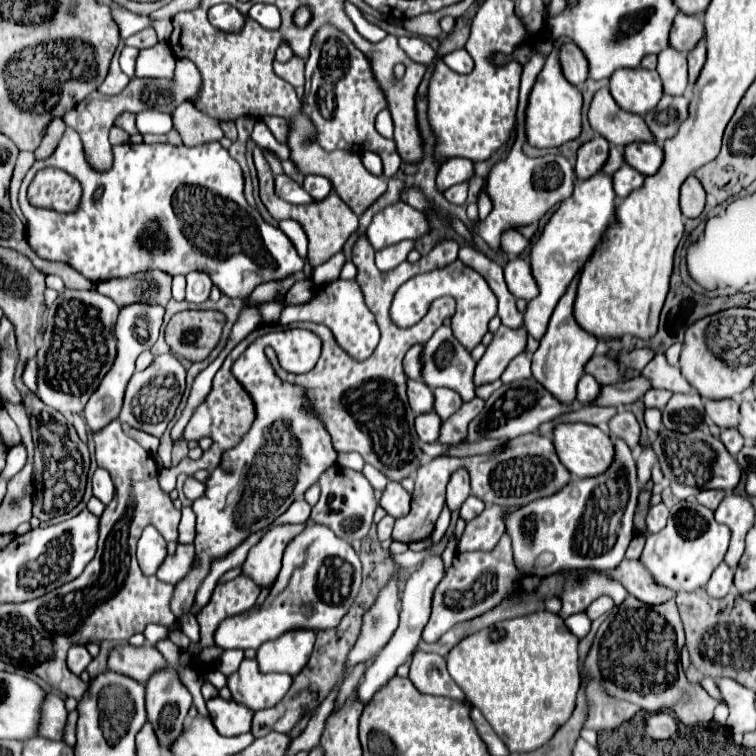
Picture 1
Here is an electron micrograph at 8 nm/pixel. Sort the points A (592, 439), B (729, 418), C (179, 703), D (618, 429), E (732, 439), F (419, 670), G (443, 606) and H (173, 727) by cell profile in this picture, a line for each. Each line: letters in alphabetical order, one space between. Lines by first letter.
A
B
C H
D
E
F
G

